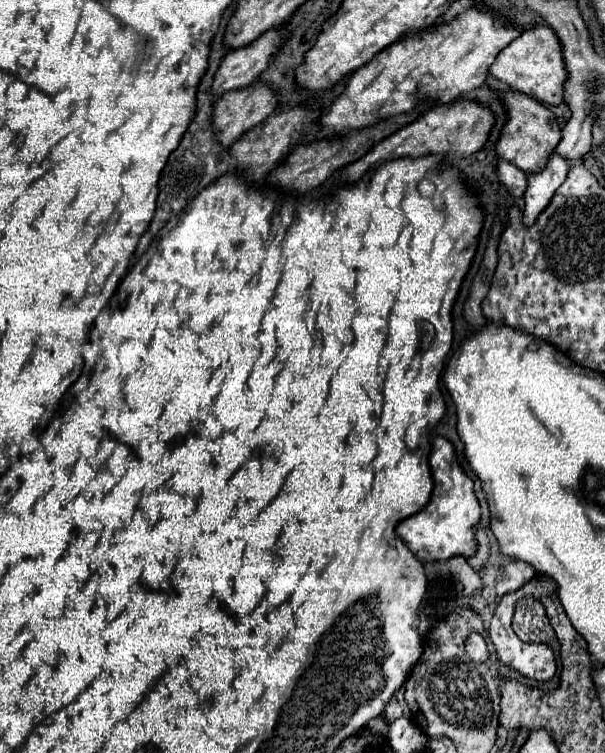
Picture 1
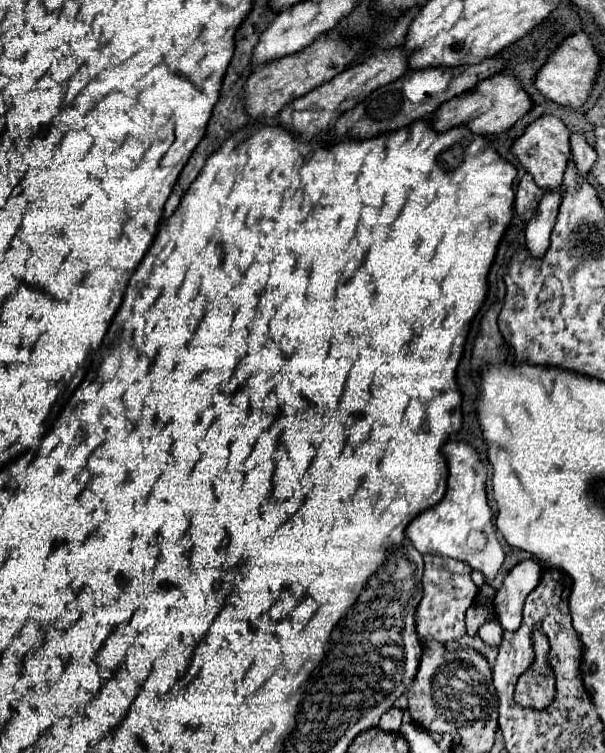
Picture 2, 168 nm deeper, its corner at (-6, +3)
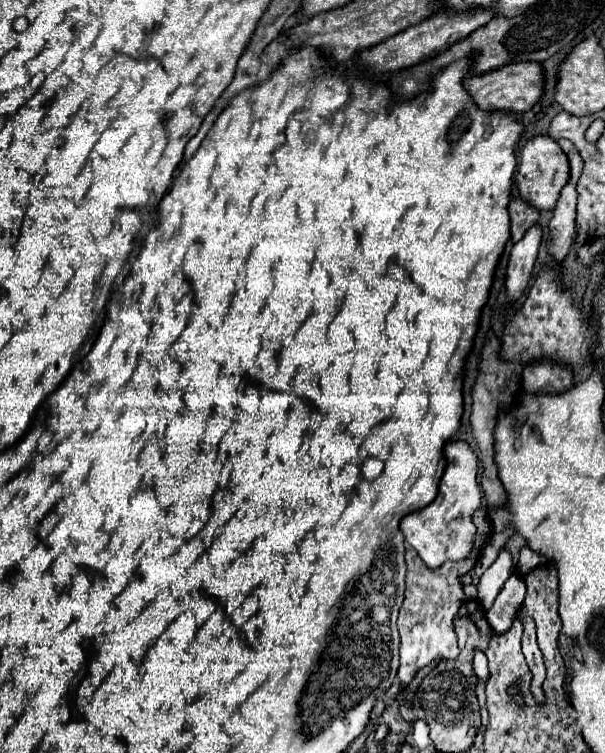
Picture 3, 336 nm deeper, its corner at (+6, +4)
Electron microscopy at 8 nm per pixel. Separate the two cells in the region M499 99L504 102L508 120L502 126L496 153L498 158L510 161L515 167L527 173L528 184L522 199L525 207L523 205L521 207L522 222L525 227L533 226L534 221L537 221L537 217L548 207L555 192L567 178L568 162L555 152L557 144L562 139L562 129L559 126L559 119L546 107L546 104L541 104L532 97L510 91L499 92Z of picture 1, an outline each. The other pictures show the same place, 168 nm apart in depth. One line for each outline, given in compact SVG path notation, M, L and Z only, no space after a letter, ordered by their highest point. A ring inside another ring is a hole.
M510 91L499 92L499 99L504 102L508 120L502 126L496 146L498 158L510 161L525 173L540 173L547 165L549 157L555 152L557 144L562 139L562 129L559 119L553 115L546 104L532 99L527 95Z
M556 152L549 157L546 167L540 173L527 174L528 184L522 203L522 222L525 227L533 226L557 189L563 185L569 170L568 162Z

